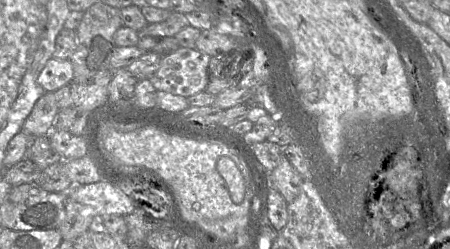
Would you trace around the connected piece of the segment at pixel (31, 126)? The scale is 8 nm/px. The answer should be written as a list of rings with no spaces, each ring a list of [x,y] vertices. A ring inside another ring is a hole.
[[[45,92],[35,103],[20,132],[33,137],[49,135],[58,111],[54,92]]]

